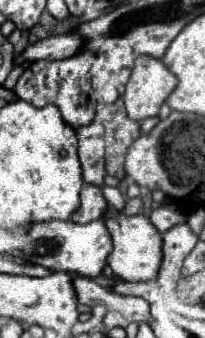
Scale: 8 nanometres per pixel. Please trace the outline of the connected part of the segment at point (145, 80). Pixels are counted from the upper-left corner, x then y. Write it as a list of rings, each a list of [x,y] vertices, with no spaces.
[[[152,56],[136,58],[136,66],[132,68],[132,76],[124,94],[128,116],[134,120],[158,116],[160,106],[168,100],[176,84],[176,74],[172,74],[162,60]]]

